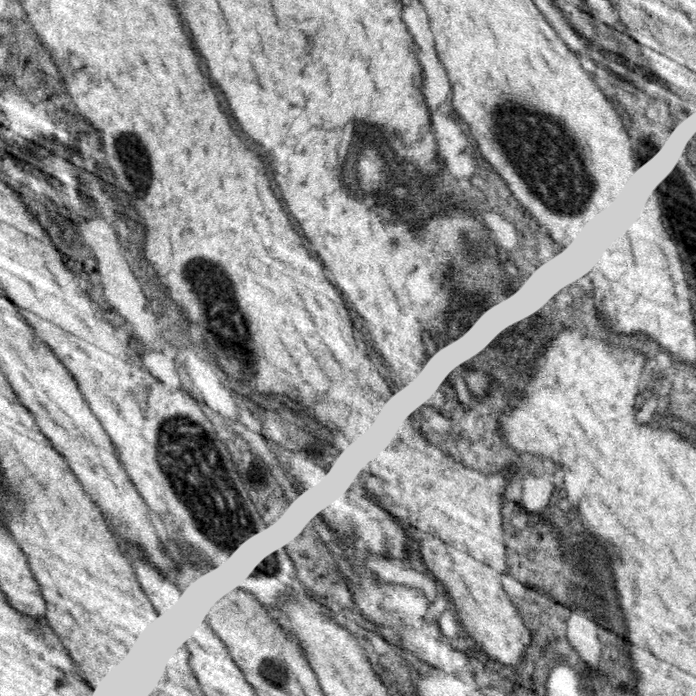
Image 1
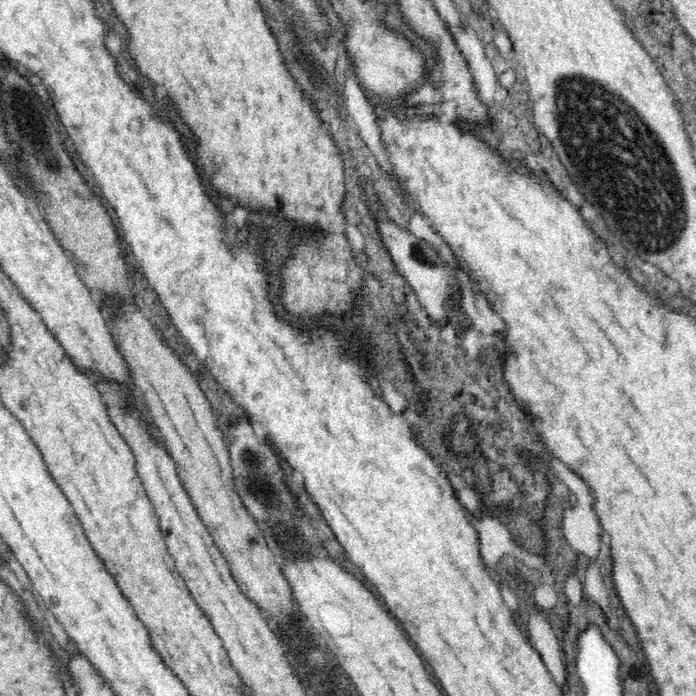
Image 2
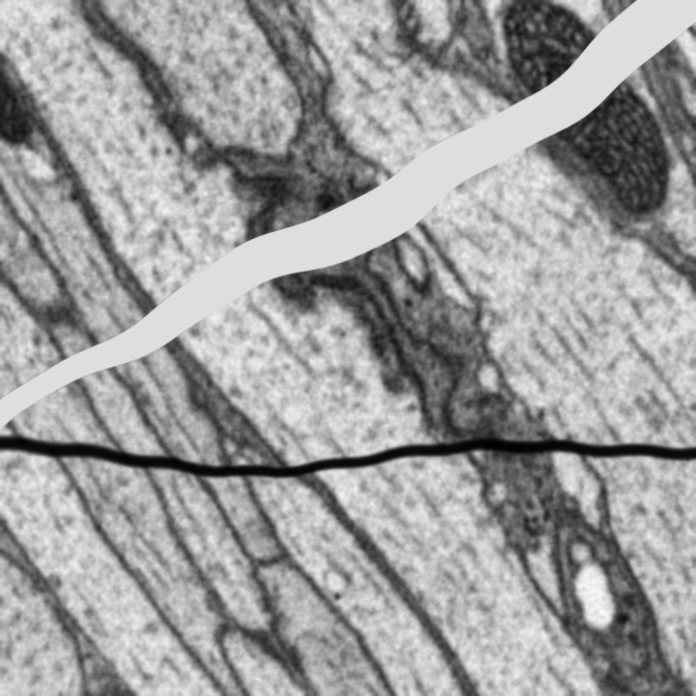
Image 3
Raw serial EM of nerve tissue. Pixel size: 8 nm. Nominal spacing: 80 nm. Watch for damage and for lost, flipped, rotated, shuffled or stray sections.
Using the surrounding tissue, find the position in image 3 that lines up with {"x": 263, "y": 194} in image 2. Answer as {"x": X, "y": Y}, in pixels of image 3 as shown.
{"x": 224, "y": 149}

